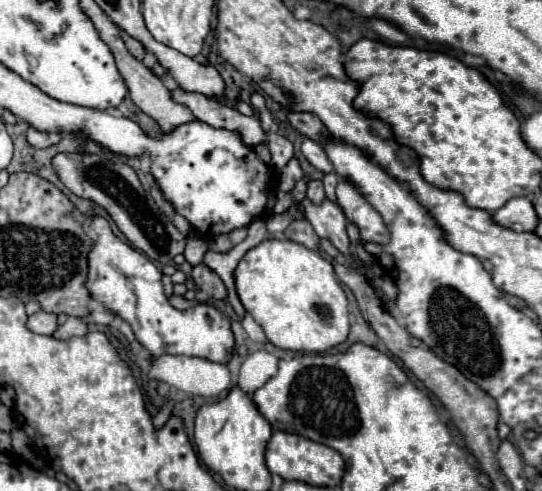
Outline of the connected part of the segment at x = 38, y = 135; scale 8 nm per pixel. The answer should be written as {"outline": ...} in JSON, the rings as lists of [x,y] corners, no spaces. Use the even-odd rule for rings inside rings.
{"outline":[[[28,128],[26,138],[28,138],[28,142],[30,142],[34,148],[46,148],[46,146],[52,146],[52,144],[60,142],[62,132],[40,132],[40,130],[36,130],[36,128]]]}

